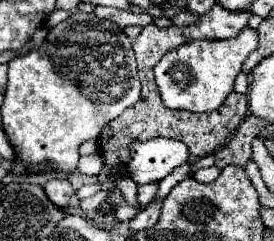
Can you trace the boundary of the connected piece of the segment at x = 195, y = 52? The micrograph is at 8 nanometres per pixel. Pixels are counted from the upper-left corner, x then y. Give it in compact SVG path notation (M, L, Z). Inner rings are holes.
M244 27L234 39L192 39L192 43L186 41L180 47L174 47L154 67L156 85L160 89L164 105L170 109L186 109L192 113L214 111L232 93L232 85L242 69L242 63L256 47L258 35L250 27Z

